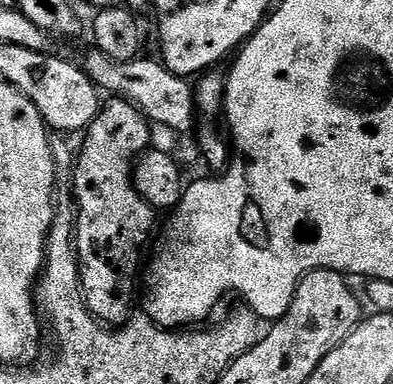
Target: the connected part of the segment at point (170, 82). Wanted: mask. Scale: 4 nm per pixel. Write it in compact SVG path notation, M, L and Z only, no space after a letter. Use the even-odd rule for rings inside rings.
M90 48L84 61L86 75L94 82L99 91L107 95L123 98L132 106L138 107L151 123L159 122L170 130L190 130L196 126L194 91L187 79L178 77L167 70L161 61L137 56L130 62L114 62L102 50Z

